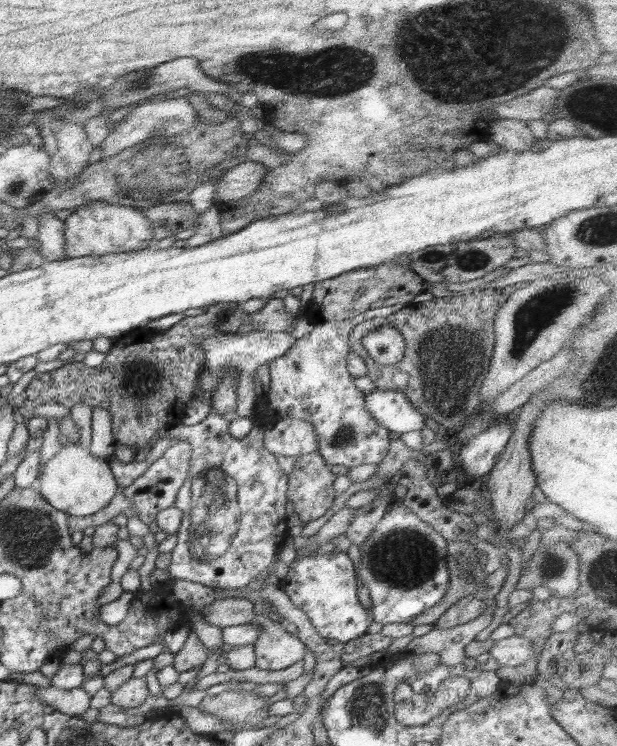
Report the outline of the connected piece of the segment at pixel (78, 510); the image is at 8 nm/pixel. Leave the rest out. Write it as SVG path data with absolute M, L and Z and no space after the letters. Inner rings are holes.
M68 443L44 463L39 474L40 495L54 508L72 516L90 516L101 511L114 498L119 487L105 459L90 454L88 448L77 443Z

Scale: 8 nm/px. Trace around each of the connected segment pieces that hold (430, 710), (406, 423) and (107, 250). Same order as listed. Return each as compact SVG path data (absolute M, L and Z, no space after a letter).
M463 677L446 678L435 694L416 694L410 681L400 682L394 690L395 720L403 726L422 726L462 701L470 692L470 682Z
M378 388L374 392L364 392L364 407L382 427L392 432L421 431L426 425L424 415L402 392Z
M89 202L72 210L63 222L67 257L104 256L146 249L154 243L152 222L139 208L108 202Z

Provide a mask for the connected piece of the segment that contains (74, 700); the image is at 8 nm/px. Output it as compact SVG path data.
M54 686L38 687L35 696L43 704L49 705L70 717L79 717L90 708L90 694L82 687L73 690L58 689Z

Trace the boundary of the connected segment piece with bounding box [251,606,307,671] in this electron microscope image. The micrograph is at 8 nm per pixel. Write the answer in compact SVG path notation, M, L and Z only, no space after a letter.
M260 606L254 611L251 623L256 624L260 628L260 635L252 644L254 652L256 652L256 668L269 671L284 670L304 658L307 646L300 638L292 635L292 633L288 633L285 626L281 623L272 621L270 613L265 607Z

